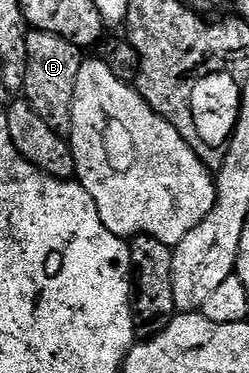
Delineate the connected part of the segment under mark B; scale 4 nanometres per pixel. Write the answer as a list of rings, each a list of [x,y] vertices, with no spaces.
[[[31,29],[27,35],[27,74],[21,90],[22,96],[53,127],[53,131],[67,135],[71,132],[71,104],[81,64],[81,50],[72,41],[49,31]]]

